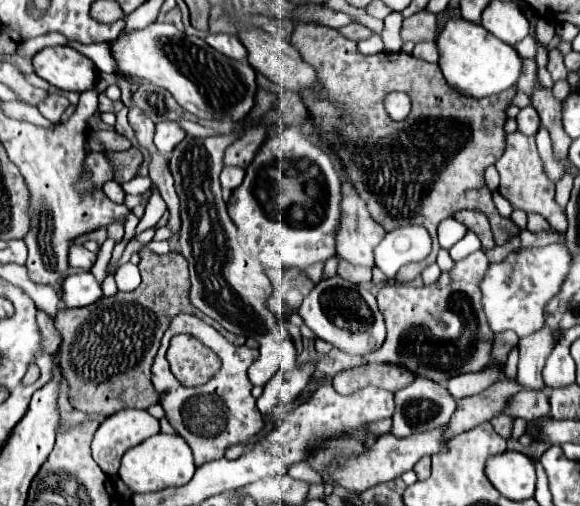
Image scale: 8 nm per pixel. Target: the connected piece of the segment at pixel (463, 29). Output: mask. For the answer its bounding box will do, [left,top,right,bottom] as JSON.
[438,19,522,99]

